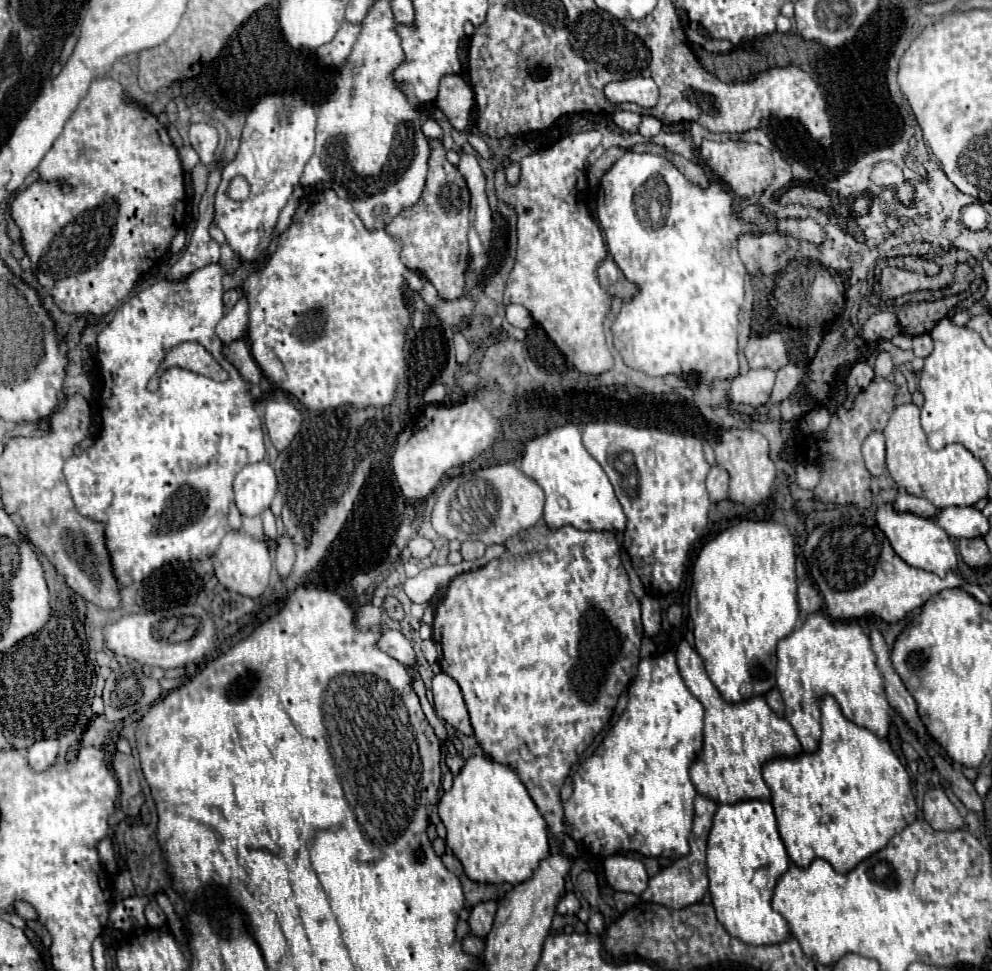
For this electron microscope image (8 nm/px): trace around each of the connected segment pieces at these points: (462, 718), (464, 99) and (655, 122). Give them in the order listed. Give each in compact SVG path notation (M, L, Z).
M440 673L432 679L432 693L434 693L436 715L444 719L448 725L452 725L458 733L472 735L470 717L468 717L464 697L462 697L458 683L446 673Z
M446 75L446 79L442 79L436 103L446 113L446 117L454 125L454 129L458 129L458 131L468 129L474 93L460 75Z
M645 115L642 117L638 132L646 137L656 136L662 130L662 122L655 117Z

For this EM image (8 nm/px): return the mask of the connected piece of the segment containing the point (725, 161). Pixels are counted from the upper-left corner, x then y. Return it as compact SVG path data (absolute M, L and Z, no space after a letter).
M704 141L700 147L700 157L708 165L708 169L718 175L736 195L752 197L762 193L774 177L774 163L770 149L758 143L742 143L742 141Z

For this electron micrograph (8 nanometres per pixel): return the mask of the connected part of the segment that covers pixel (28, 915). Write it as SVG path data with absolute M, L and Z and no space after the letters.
M16 901L16 903L14 903L14 911L16 911L22 919L26 919L26 921L36 919L36 911L34 911L34 907L32 907L30 903L26 903L26 901Z

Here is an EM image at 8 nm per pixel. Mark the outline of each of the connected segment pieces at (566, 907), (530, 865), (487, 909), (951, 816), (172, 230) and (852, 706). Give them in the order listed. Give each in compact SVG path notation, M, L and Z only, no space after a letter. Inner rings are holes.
M572 891L564 893L564 897L556 905L556 911L560 915L574 915L574 913L578 913L578 909L580 909L580 901L578 901L578 897Z
M474 755L466 761L462 771L454 777L454 785L450 793L444 793L438 803L438 815L446 825L446 845L460 859L466 875L476 883L524 883L538 869L540 861L548 857L548 831L546 821L540 815L536 803L530 799L526 787L518 779L518 775L486 755Z
M486 901L486 903L478 903L468 917L468 927L470 927L470 935L476 935L480 939L484 939L490 933L490 927L494 923L494 913L496 913L496 903L494 901Z
M930 789L924 795L924 819L936 831L956 831L964 827L964 819L942 789Z
M102 77L102 79L96 79L90 85L88 95L82 99L82 103L78 105L74 115L66 121L64 131L54 141L52 149L40 161L38 173L40 173L40 179L36 183L32 183L30 187L26 187L24 191L20 191L16 195L16 199L12 201L12 217L14 217L16 225L22 229L22 243L24 243L26 253L32 259L32 271L36 273L38 281L52 293L56 305L62 311L66 311L66 313L104 315L104 313L112 311L120 301L124 301L130 295L130 291L134 289L134 285L140 279L140 275L146 273L168 251L168 245L170 245L172 237L176 235L176 231L182 225L184 211L186 211L186 207L184 207L186 191L184 191L184 169L182 169L178 151L176 151L166 127L160 125L158 119L150 111L128 103L124 99L122 85L118 81L114 81L114 79L110 79L110 77ZM62 185L70 185L70 193L68 195L64 195Z
M812 613L808 619L792 631L786 639L778 643L776 651L776 687L784 699L786 705L786 719L792 725L796 737L802 743L802 749L806 753L814 753L818 749L820 741L820 703L826 695L832 695L836 703L840 705L844 717L864 729L870 729L874 735L886 739L888 737L888 727L890 727L890 717L888 717L888 699L884 693L884 679L882 673L876 667L876 657L870 647L870 639L864 633L860 623L844 623L844 621L834 621L826 613Z

